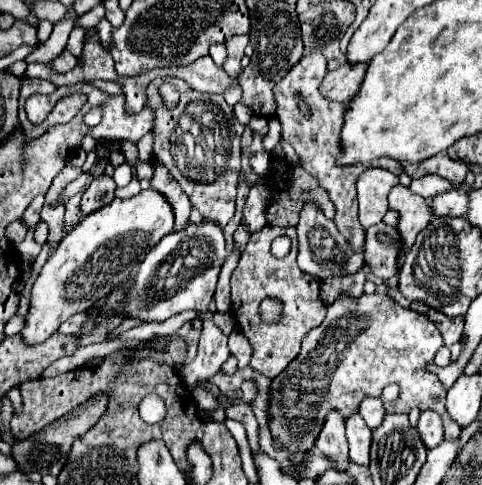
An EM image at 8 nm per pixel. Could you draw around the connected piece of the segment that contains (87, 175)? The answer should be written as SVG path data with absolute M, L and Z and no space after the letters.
M90 171L83 172L77 179L67 185L67 188L61 194L61 202L66 205L69 198L81 191L86 182L93 179L93 176Z

